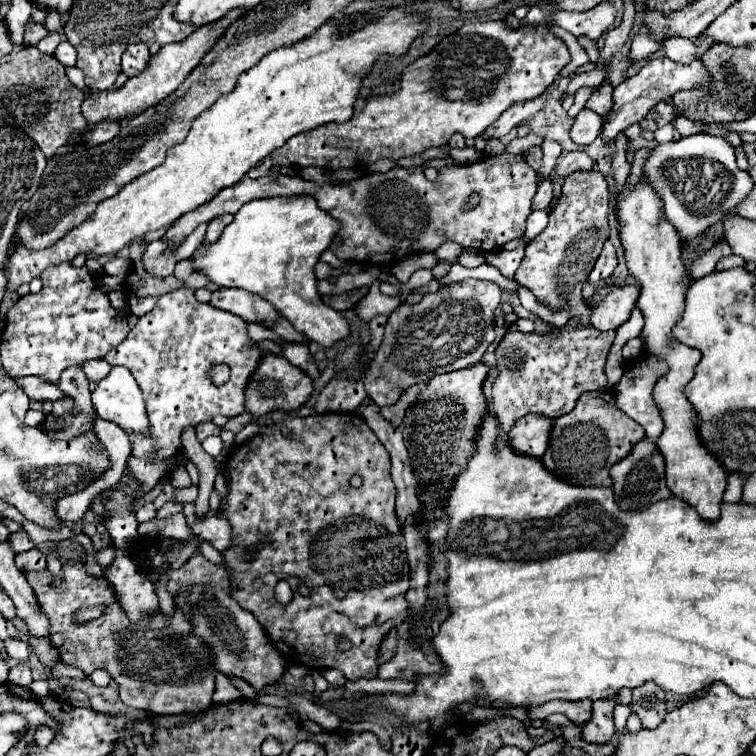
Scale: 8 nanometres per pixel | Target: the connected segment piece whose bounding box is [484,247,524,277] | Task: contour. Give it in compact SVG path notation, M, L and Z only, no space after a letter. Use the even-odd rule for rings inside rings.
M518 247L516 251L494 251L494 253L486 253L486 263L494 265L502 275L506 277L514 277L522 257L524 257L524 247Z

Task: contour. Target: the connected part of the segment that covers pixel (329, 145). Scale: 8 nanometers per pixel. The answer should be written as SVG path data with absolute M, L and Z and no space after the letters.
M486 21L486 23L466 23L464 27L460 27L456 33L444 37L428 55L424 57L418 57L414 63L406 65L404 69L404 75L402 75L402 87L396 91L396 93L390 93L390 95L378 95L378 97L370 97L370 99L362 99L354 105L354 115L350 121L346 123L326 123L326 125L320 125L312 131L306 131L306 133L300 133L300 135L294 135L292 139L286 141L286 145L282 145L280 149L276 149L270 159L274 165L314 165L314 167L326 167L326 169L360 169L360 167L366 167L382 157L388 157L388 159L400 159L400 157L414 157L430 147L440 147L440 145L446 145L448 139L454 135L454 133L462 133L464 137L478 137L480 133L484 133L500 115L504 109L508 109L512 103L518 103L518 101L528 101L528 99L534 99L538 97L540 93L546 91L546 87L550 87L556 77L560 75L560 71L564 69L564 65L570 63L570 53L566 49L566 43L562 39L558 39L548 27L540 25L540 27L518 27L518 29L510 29L504 21Z

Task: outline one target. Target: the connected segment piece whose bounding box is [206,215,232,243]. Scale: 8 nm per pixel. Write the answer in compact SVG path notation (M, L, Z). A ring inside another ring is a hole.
M226 215L226 217L216 217L216 219L212 219L212 221L208 223L208 231L206 231L206 239L208 239L208 243L210 243L210 241L216 241L216 239L220 237L224 225L226 225L230 219L232 219L232 217Z

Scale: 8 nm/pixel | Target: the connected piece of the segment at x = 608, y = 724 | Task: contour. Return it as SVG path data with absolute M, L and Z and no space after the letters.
M613 700L596 701L592 705L592 719L582 725L580 739L596 743L596 745L608 743L612 739L612 735L616 733L614 721L612 721L614 707L616 707L616 702Z

